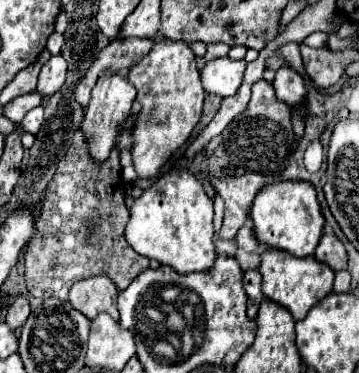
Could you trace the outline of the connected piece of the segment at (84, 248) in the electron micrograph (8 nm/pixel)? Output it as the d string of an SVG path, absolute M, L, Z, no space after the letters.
M74 133L72 145L64 159L58 163L54 179L48 183L40 219L38 235L28 243L26 259L26 285L30 295L40 299L66 299L74 281L108 275L122 291L140 271L148 269L146 257L138 255L126 241L124 229L130 219L124 203L126 183L120 175L120 149L114 147L104 163L92 163L84 133Z

